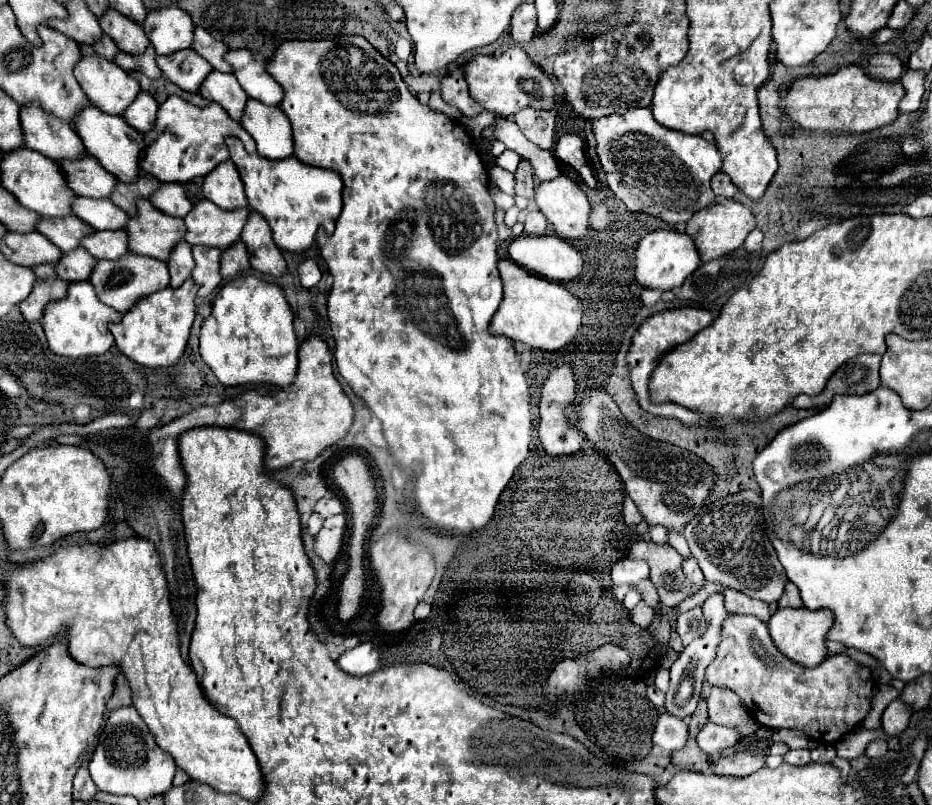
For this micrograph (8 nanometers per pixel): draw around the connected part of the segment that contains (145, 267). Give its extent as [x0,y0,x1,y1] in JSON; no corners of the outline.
[89,252,169,314]

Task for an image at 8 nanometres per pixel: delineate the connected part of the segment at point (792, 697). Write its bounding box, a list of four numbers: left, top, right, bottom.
[705,614,875,744]

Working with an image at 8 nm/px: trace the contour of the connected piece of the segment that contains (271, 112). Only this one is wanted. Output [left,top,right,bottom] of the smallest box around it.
[239,98,293,160]

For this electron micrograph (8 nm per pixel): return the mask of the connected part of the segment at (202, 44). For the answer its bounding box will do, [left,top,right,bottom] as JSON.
[191,28,231,72]

